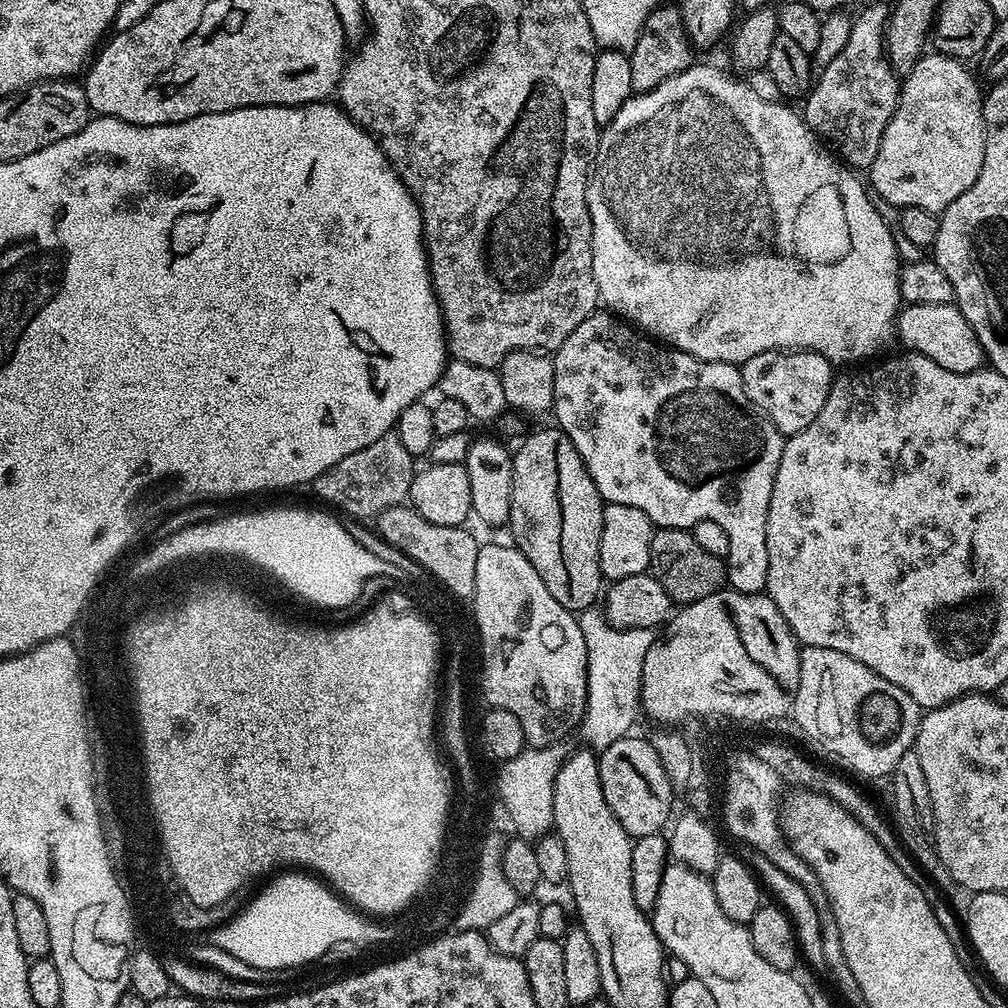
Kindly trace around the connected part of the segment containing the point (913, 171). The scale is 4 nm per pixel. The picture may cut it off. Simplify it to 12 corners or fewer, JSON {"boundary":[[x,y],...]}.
{"boundary":[[925,54],[866,172],[897,209],[939,214],[986,158],[985,93]]}

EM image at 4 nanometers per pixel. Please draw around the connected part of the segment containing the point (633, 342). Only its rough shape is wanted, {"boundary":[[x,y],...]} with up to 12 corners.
{"boundary":[[592,312],[555,423],[601,498],[768,586],[785,437],[739,367]]}

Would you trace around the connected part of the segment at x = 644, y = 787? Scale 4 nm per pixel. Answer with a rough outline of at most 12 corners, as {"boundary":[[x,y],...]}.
{"boundary":[[624,736],[598,756],[622,830],[657,835],[672,783],[653,745]]}

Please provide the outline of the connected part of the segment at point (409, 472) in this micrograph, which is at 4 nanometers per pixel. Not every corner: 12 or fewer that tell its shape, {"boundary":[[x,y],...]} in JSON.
{"boundary":[[395,431],[312,481],[348,518],[408,500],[414,458]]}

